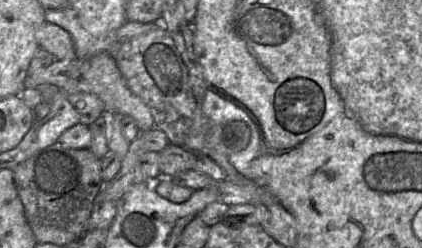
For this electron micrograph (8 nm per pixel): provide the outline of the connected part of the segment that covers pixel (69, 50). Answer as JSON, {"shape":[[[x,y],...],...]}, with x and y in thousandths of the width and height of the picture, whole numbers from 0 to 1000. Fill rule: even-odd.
{"shape":[[[107,85],[85,121],[83,149],[92,185],[116,206],[133,246],[185,234],[168,137],[133,97]]]}

